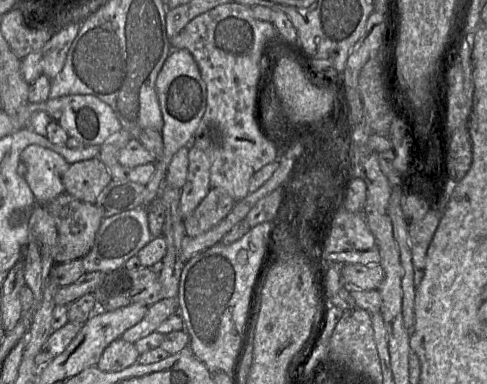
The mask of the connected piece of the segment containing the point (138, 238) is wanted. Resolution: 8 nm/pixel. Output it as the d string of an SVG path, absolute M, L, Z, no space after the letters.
M144 206L104 218L96 233L90 251L82 258L87 272L101 271L109 273L119 269L151 240L153 236L149 231L147 210Z

